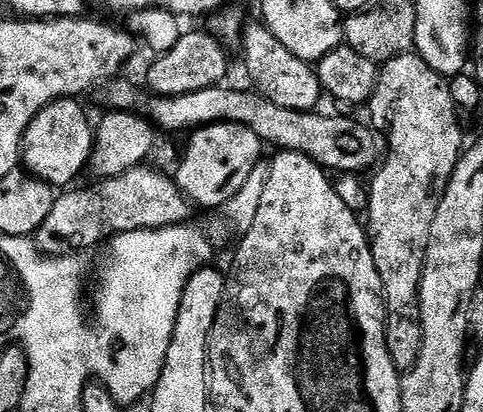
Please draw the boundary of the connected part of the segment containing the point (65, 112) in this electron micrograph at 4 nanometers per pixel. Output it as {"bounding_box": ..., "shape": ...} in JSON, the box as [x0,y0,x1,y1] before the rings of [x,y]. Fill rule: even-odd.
{"bounding_box":[21,98,95,188],"shape":[[[58,98],[31,120],[25,138],[21,141],[21,162],[24,169],[54,188],[72,187],[76,183],[73,181],[81,173],[84,175],[89,165],[95,126],[92,121],[89,123],[89,118],[79,103],[80,101],[71,98]]]}

